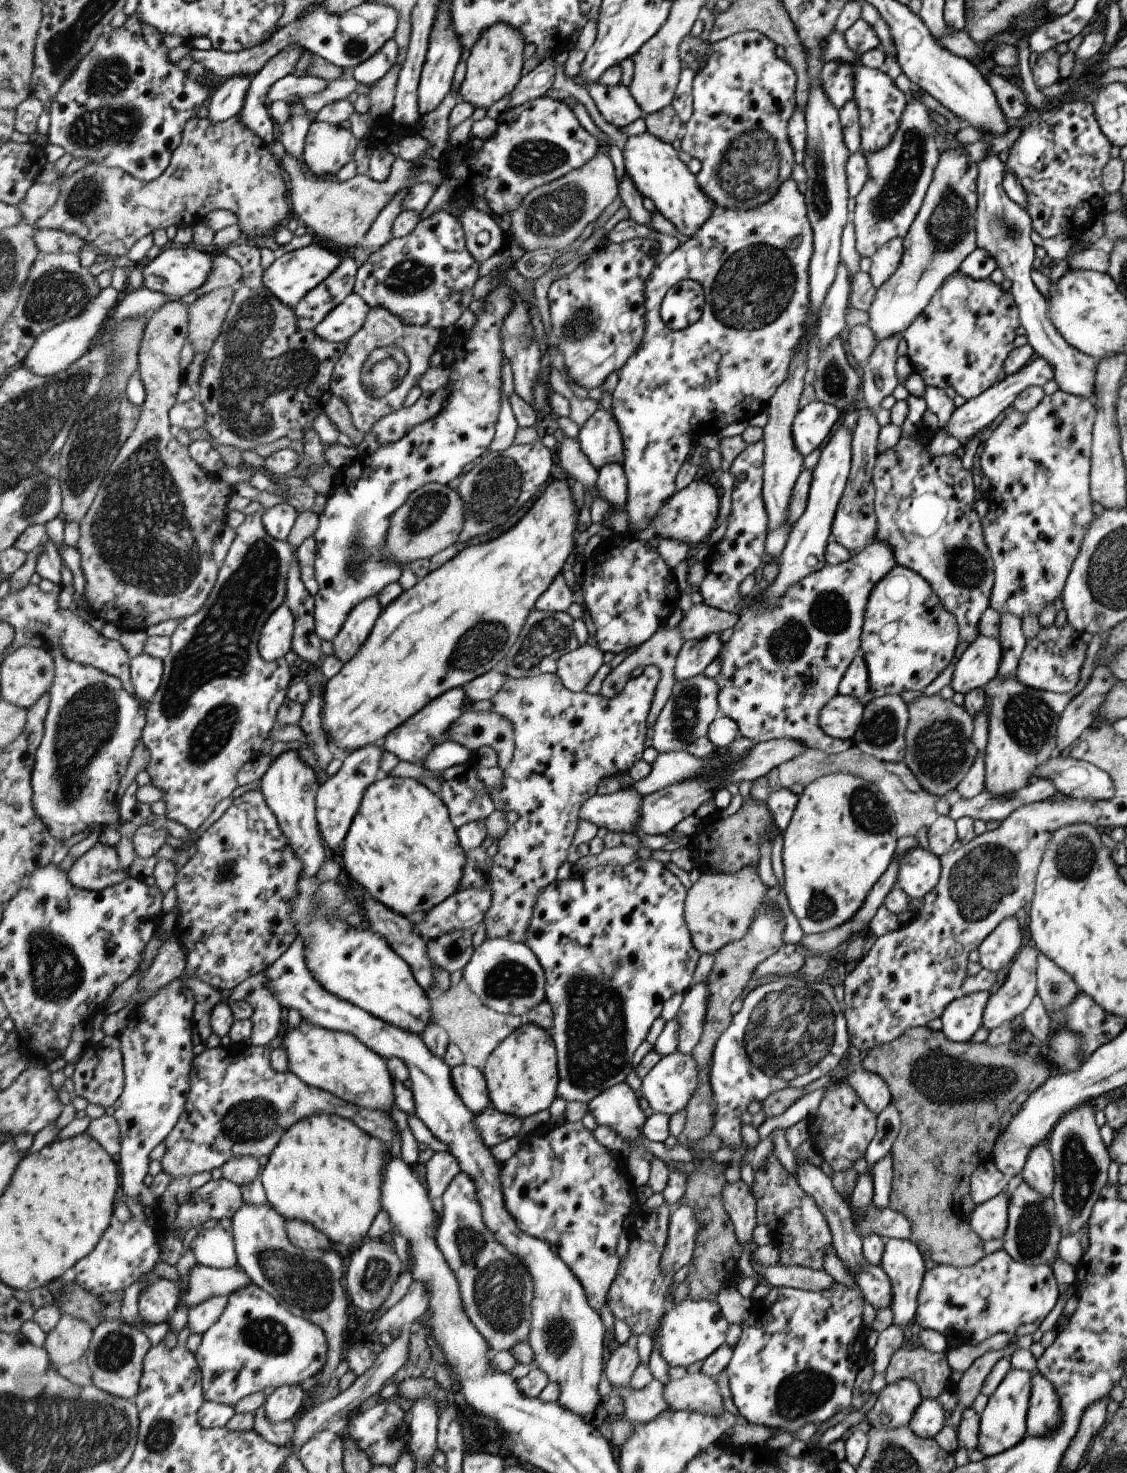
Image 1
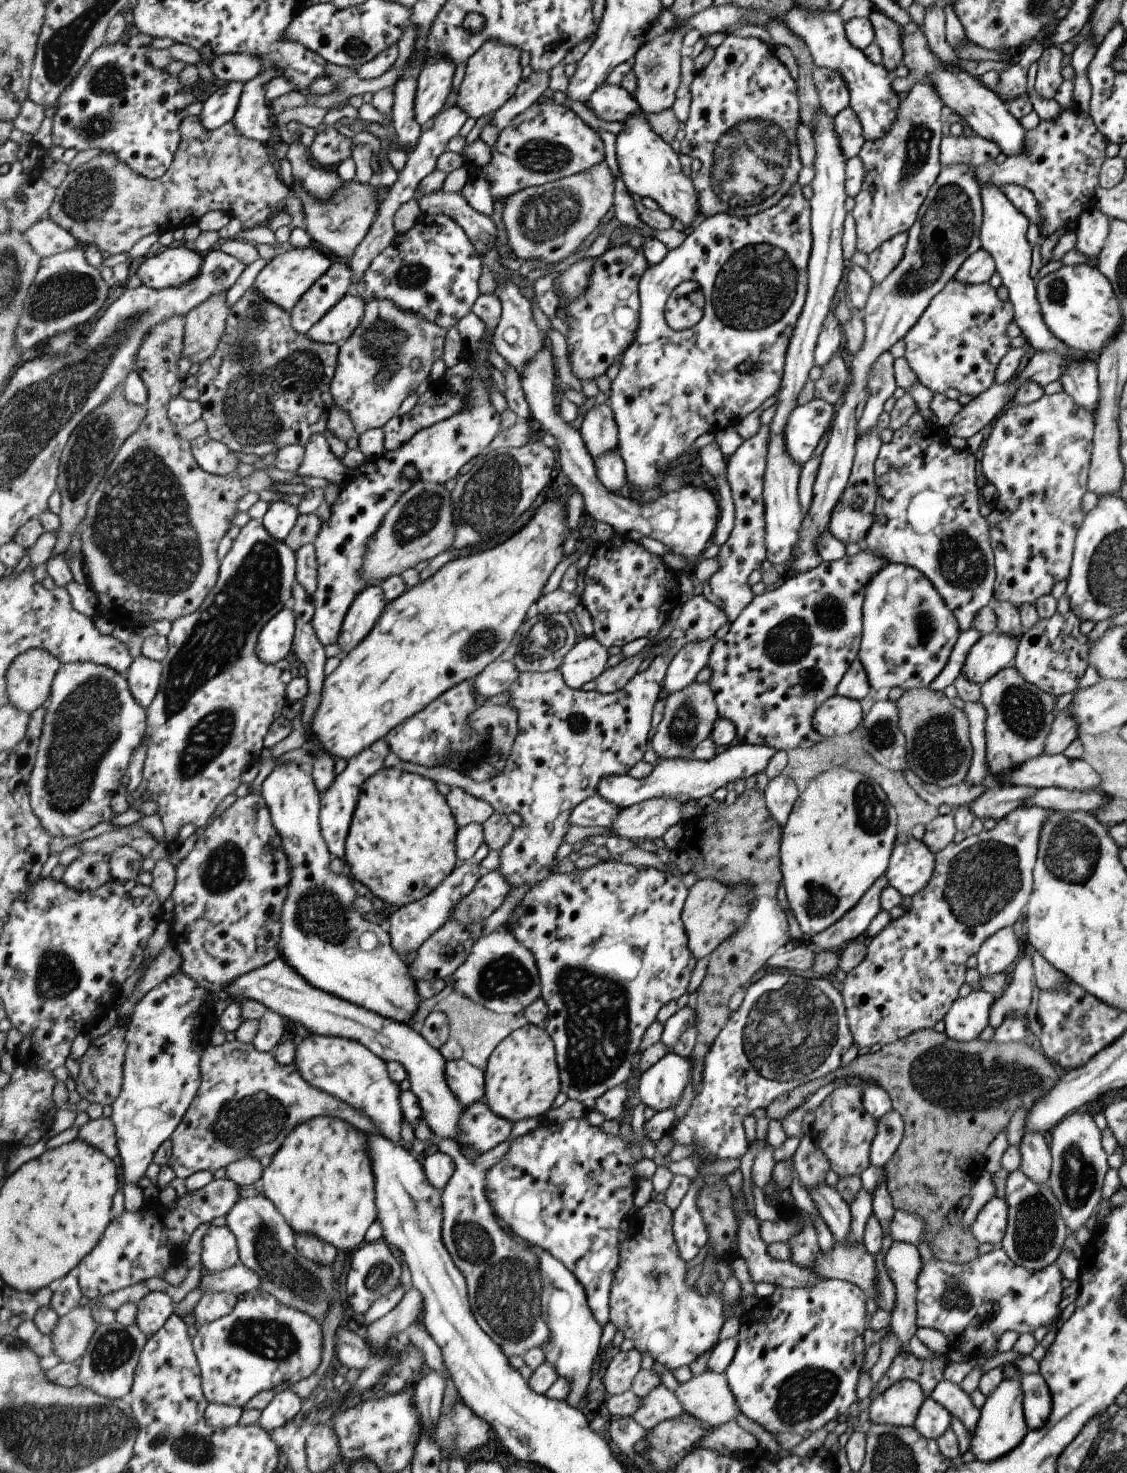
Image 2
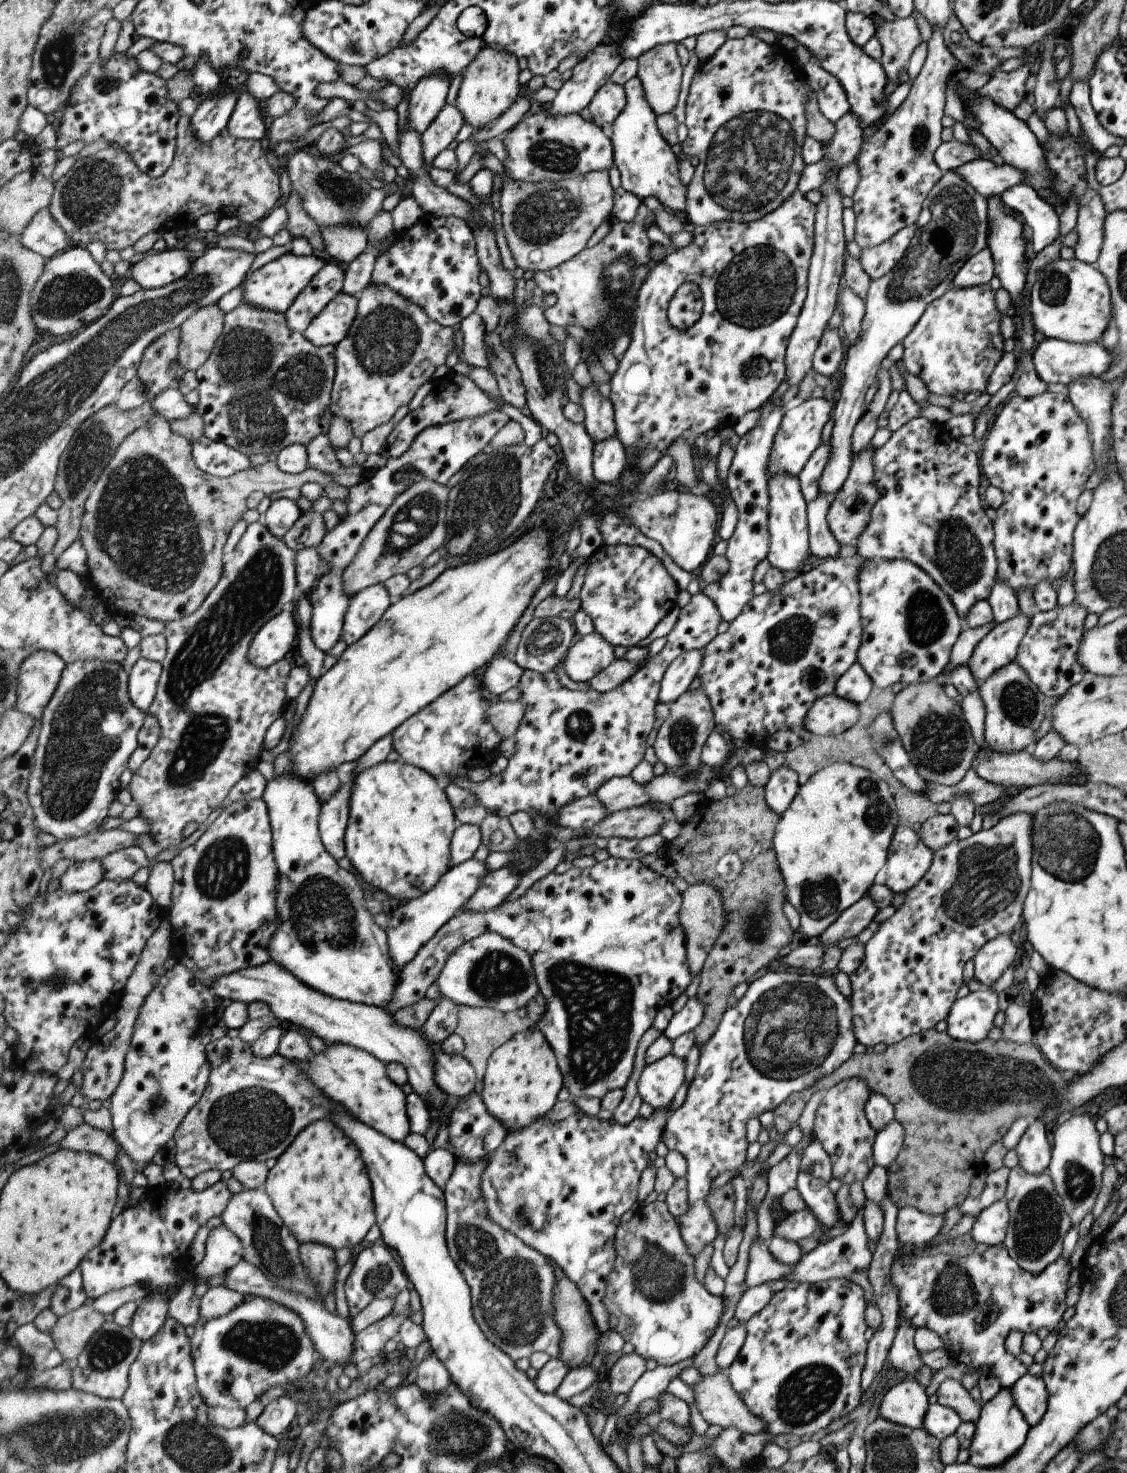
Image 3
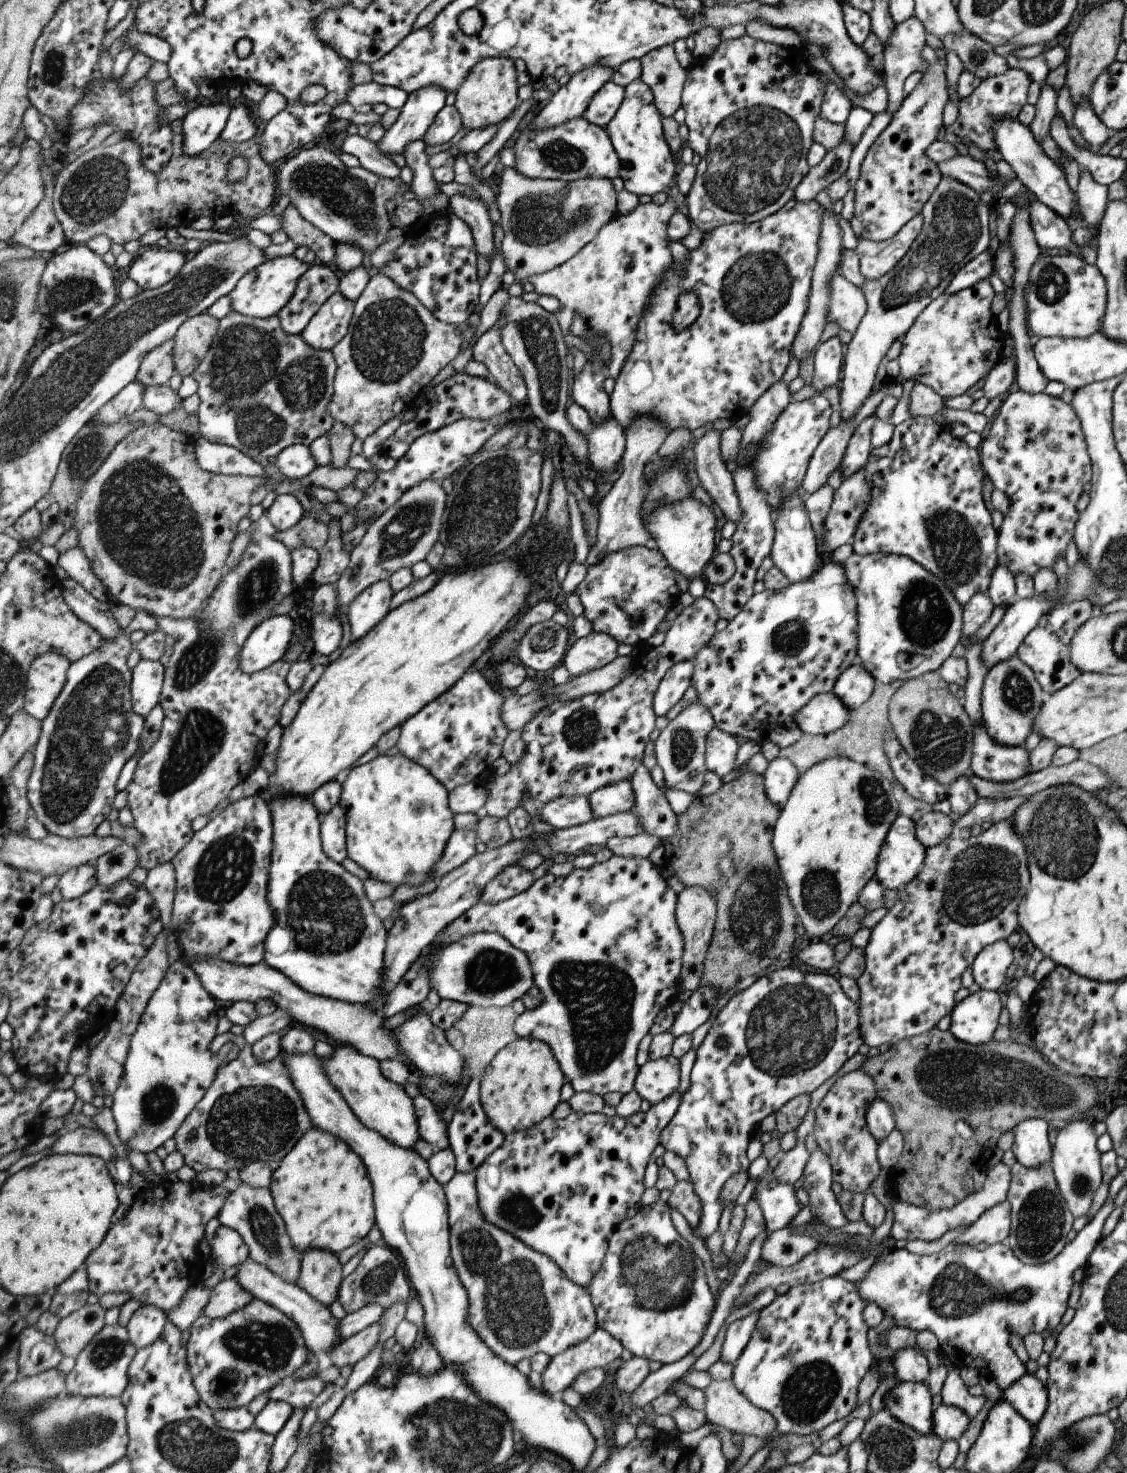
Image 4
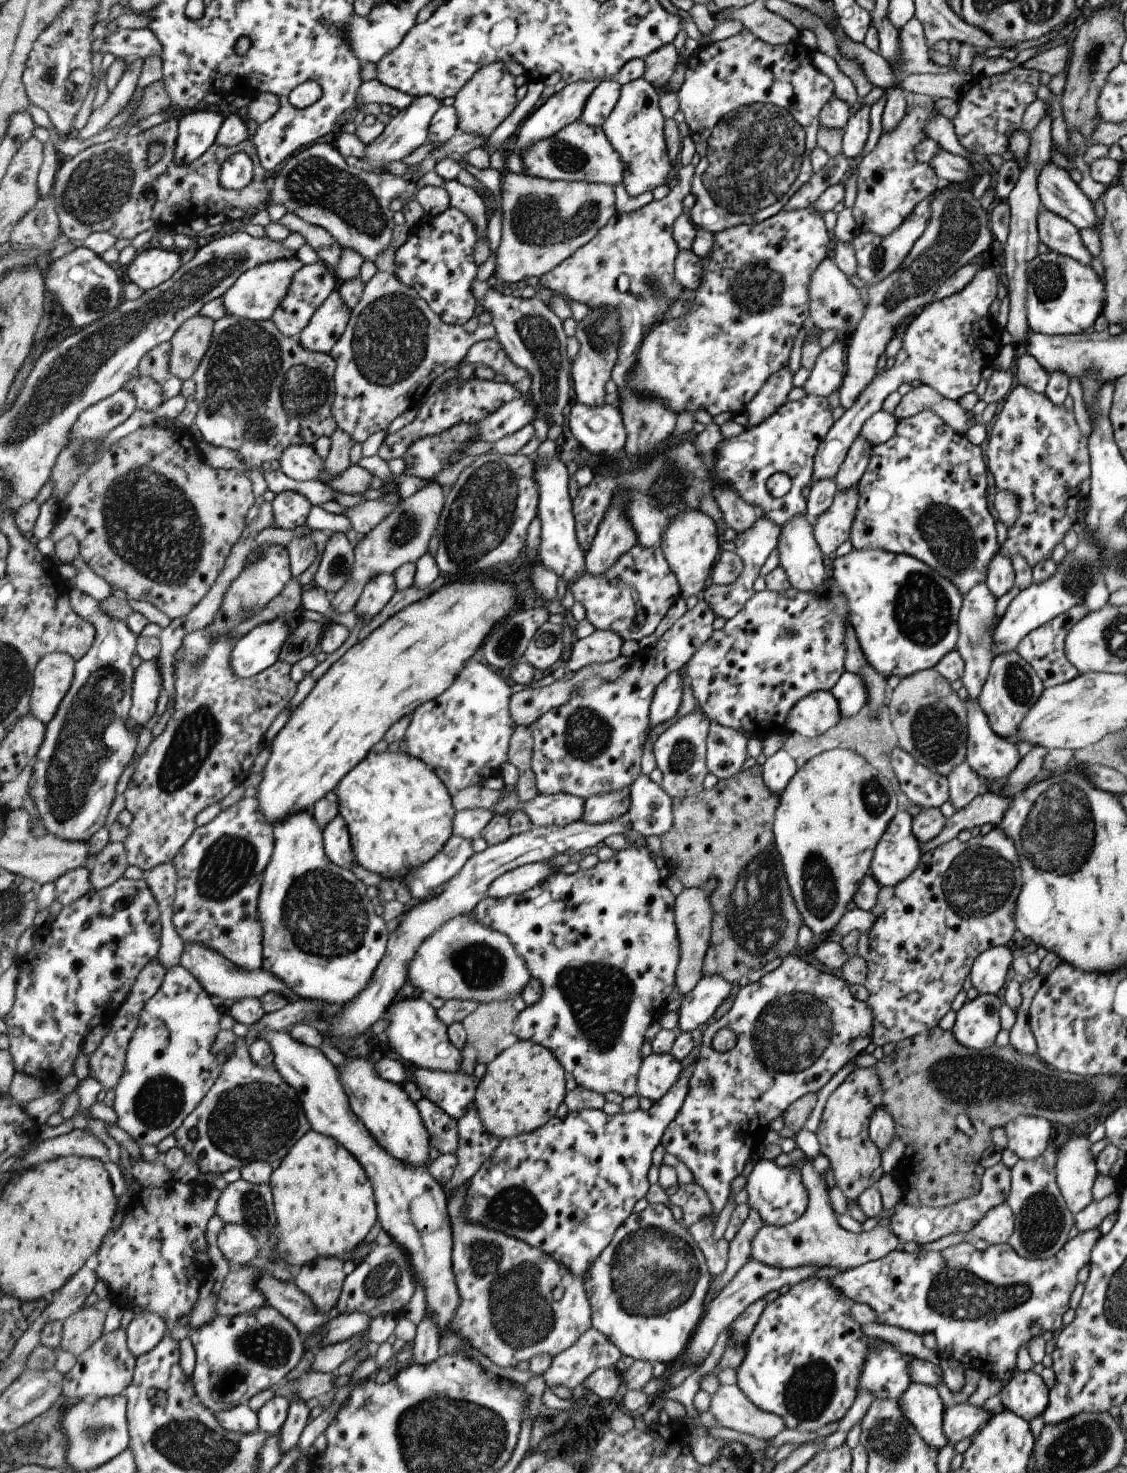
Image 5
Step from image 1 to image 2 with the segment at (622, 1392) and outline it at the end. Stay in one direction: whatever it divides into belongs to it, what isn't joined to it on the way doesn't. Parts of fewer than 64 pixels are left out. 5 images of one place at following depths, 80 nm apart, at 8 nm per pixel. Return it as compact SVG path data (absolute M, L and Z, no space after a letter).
M659 1385L640 1399L638 1409L632 1417L648 1431L653 1425L664 1420L678 1419L683 1413L683 1405L675 1393L667 1386Z

